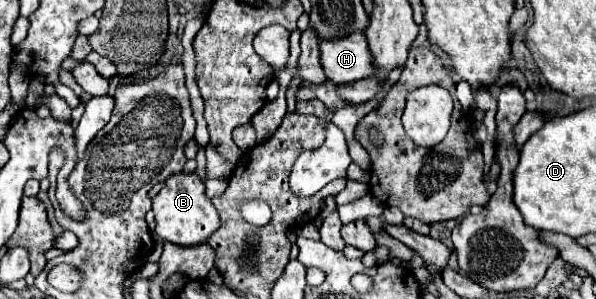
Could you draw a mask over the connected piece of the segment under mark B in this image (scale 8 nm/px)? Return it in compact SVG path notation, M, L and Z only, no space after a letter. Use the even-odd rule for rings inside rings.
M178 173L166 179L160 193L152 199L152 211L156 215L154 231L164 241L172 241L176 245L200 245L220 227L218 211L206 197L204 183L196 173Z

